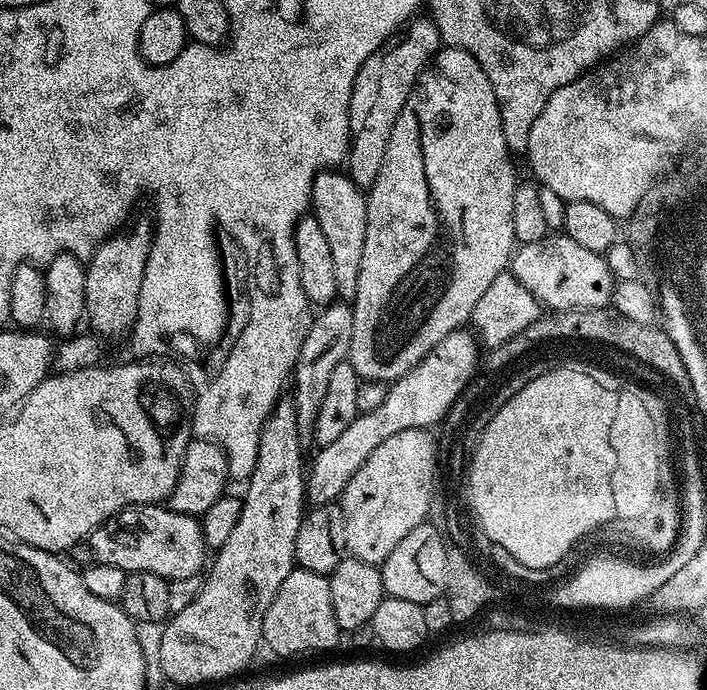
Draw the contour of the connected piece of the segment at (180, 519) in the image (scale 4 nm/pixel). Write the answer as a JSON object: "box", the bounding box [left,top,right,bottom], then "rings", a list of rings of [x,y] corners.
{"box":[70,504,206,582],"rings":[[[133,504],[124,508],[70,549],[70,556],[77,560],[77,565],[118,566],[127,573],[158,574],[169,582],[197,575],[199,568],[205,567],[204,555],[206,549],[199,519],[178,514],[173,508],[160,504]]]}

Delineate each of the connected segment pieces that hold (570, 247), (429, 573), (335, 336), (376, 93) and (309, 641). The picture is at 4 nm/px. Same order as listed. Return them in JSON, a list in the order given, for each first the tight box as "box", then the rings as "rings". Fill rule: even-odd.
[{"box":[510,234,614,312],"rings":[[[549,234],[538,242],[520,244],[512,253],[510,271],[536,301],[553,312],[607,308],[614,300],[611,263],[601,253],[585,250],[574,238],[563,234]]]},{"box":[379,522,446,604],"rings":[[[425,522],[414,526],[394,550],[379,565],[384,583],[384,591],[394,598],[406,598],[406,602],[415,604],[429,604],[431,600],[443,597],[446,586],[446,536],[439,527],[436,528],[432,522]],[[437,528],[437,529],[436,529]]]},{"box":[291,302,352,430],"rings":[[[333,302],[321,307],[315,313],[306,338],[300,347],[296,366],[292,369],[291,379],[296,380],[296,421],[301,430],[310,430],[318,418],[318,406],[326,394],[326,385],[330,382],[330,373],[338,362],[348,358],[350,334],[352,333],[352,310],[347,303]]]},{"box":[346,15,442,190],"rings":[[[423,15],[409,20],[396,35],[374,50],[374,54],[362,62],[358,78],[354,78],[348,107],[352,134],[348,142],[346,174],[362,190],[371,188],[374,178],[378,178],[386,145],[390,142],[390,130],[394,130],[394,122],[398,114],[402,114],[402,106],[406,106],[406,98],[420,79],[420,73],[442,47],[438,26]]]},{"box":[262,566,342,656],"rings":[[[296,566],[290,574],[286,574],[286,582],[278,586],[278,594],[274,594],[274,602],[270,602],[264,615],[262,640],[266,648],[268,644],[269,650],[277,652],[280,656],[304,656],[307,652],[328,652],[335,644],[341,643],[342,633],[334,618],[334,602],[330,602],[330,582],[325,573]]]}]

